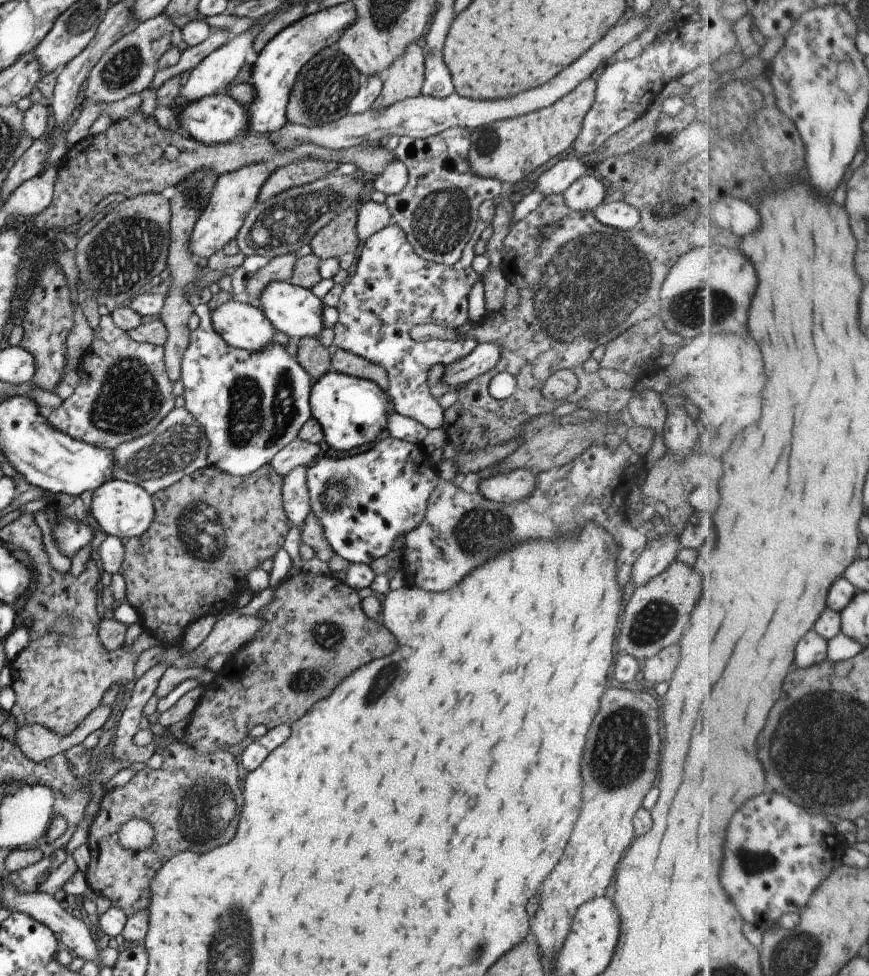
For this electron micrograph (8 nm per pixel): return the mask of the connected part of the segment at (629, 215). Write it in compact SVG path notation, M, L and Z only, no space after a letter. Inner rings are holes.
M623 200L601 204L593 213L602 224L610 227L624 231L641 229L639 211Z

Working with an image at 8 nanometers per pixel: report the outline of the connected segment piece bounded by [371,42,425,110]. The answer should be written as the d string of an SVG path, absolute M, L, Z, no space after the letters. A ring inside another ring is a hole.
M421 43L408 44L406 52L400 58L396 58L384 72L382 92L376 102L372 103L371 108L384 110L404 98L414 98L421 94L424 70Z

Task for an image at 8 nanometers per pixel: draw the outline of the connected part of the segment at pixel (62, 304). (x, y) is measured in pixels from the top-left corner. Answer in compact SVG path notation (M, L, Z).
M50 264L46 266L46 272L40 276L40 284L32 292L32 300L26 303L26 318L23 319L23 337L20 345L28 352L32 352L36 360L36 372L31 378L32 382L48 392L54 392L58 382L64 376L66 370L67 336L74 324L75 308L70 300L71 291L63 270Z

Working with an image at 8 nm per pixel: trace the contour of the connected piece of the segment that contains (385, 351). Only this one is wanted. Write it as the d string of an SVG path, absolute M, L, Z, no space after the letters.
M488 199L477 208L474 234L466 243L461 257L450 266L426 262L408 244L400 226L386 225L365 240L354 275L344 286L335 306L338 318L332 325L335 334L333 344L386 370L387 394L391 397L393 410L424 424L428 430L442 428L445 421L445 410L428 388L428 370L436 364L450 366L470 354L478 342L470 336L458 340L432 338L428 342L416 342L412 340L410 330L426 323L457 328L469 320L468 294L472 286L482 280L482 274L477 274L472 268L474 245L480 234L492 224L495 205L495 200Z

